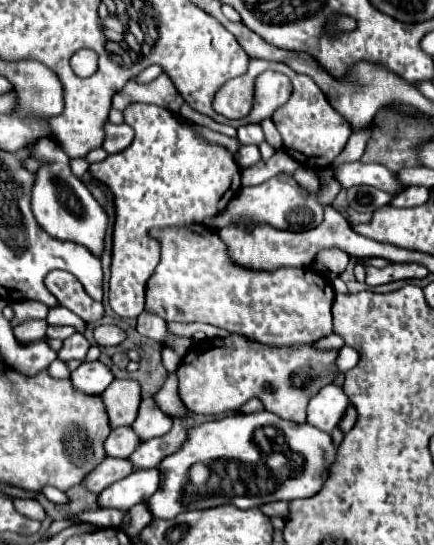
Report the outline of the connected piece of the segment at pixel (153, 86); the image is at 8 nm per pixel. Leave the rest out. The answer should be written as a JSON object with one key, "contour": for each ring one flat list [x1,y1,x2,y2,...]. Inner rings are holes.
{"contour":[[160,74,156,80,152,80,150,84,136,84,134,80,130,80,124,90,120,90,114,100,112,100,112,106,116,110,122,110,134,102,144,102,144,104,154,104,154,106,162,106,162,108,168,108,170,112,174,114,180,114,182,118,198,124,198,126,206,126,214,132,220,132,220,134,228,134,228,126,226,124,218,124,214,122,212,118,200,114,200,112,194,112,186,102,184,98,176,92,172,80,166,76,166,74]]}

